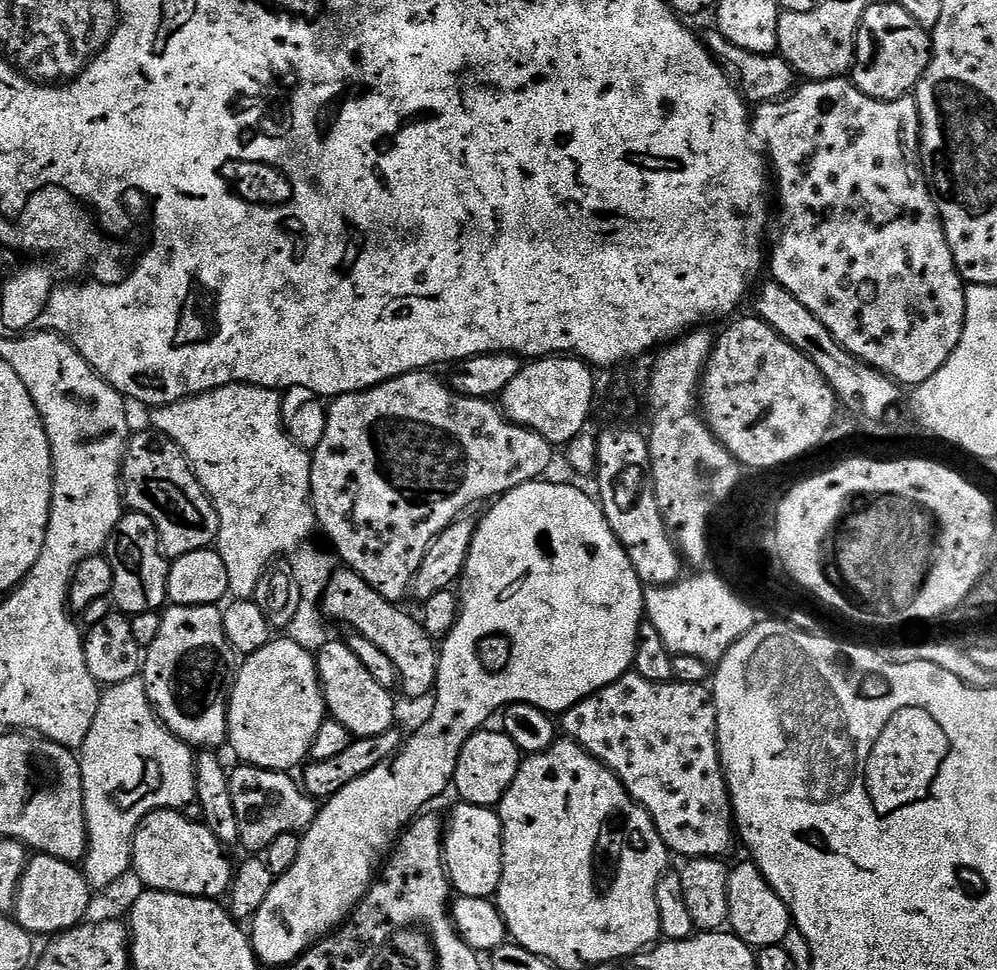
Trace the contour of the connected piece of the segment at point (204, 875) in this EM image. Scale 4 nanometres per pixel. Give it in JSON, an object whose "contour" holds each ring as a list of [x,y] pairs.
{"contour":[[[161,810],[152,812],[136,827],[132,868],[143,887],[153,892],[220,898],[231,889],[234,875],[234,864],[224,852],[225,845],[203,822],[187,820],[180,810]]]}

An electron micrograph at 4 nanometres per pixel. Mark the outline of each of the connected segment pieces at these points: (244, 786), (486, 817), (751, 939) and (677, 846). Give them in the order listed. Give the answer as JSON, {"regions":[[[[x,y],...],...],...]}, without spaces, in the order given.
{"regions":[[[[241,763],[239,766],[240,768],[231,769],[229,778],[228,778],[228,785],[230,786],[230,798],[234,802],[234,814],[243,818],[245,821],[252,820],[252,844],[256,848],[260,848],[260,850],[266,850],[271,846],[274,842],[274,838],[282,838],[282,834],[286,834],[287,832],[293,834],[300,834],[303,833],[305,828],[309,828],[314,822],[314,818],[316,817],[316,813],[318,811],[318,804],[317,801],[313,800],[311,796],[308,795],[307,792],[304,791],[303,787],[299,783],[296,784],[291,779],[293,778],[289,773],[286,772],[275,772],[274,770],[270,770],[269,768],[256,768],[253,764],[246,764]]],[[[457,803],[456,821],[446,832],[444,866],[448,879],[460,896],[470,898],[495,897],[504,869],[504,828],[492,808],[477,804]]],[[[754,862],[747,863],[733,867],[730,872],[728,910],[731,931],[754,950],[783,945],[788,931],[791,933],[794,928],[792,913],[788,910],[788,904],[782,902],[782,898],[778,898],[778,894],[768,885],[759,866]]],[[[629,674],[620,680],[615,680],[610,686],[606,686],[603,690],[596,693],[595,696],[588,696],[582,702],[578,702],[572,708],[567,708],[565,712],[559,717],[559,727],[562,729],[563,735],[567,739],[574,741],[576,744],[582,745],[594,759],[600,760],[604,765],[614,773],[617,778],[622,782],[622,786],[632,797],[636,799],[636,803],[640,804],[652,816],[654,826],[658,830],[658,834],[662,838],[662,842],[668,848],[669,853],[675,854],[676,852],[683,858],[691,858],[693,860],[707,860],[709,858],[724,858],[727,857],[727,852],[732,848],[732,836],[734,840],[734,817],[732,815],[732,798],[728,795],[728,783],[724,781],[724,768],[720,765],[720,743],[718,742],[718,718],[716,717],[716,702],[712,699],[712,693],[704,684],[681,684],[679,682],[661,682],[659,680],[647,680],[645,676],[639,674]]]]}

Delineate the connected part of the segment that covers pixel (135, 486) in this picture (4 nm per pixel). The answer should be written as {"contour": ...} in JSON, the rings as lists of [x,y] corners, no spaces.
{"contour":[[[155,430],[140,432],[128,441],[122,469],[122,500],[133,512],[146,514],[154,522],[160,550],[169,561],[182,554],[213,547],[220,529],[220,519],[212,500],[204,493],[198,478],[184,456],[184,451]]]}

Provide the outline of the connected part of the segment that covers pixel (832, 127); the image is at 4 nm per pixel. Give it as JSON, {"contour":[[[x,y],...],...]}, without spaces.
{"contour":[[[848,78],[813,80],[801,83],[782,100],[759,105],[754,112],[752,131],[759,139],[760,136],[764,139],[763,147],[774,173],[774,184],[780,187],[780,237],[772,248],[772,256],[770,252],[771,279],[794,294],[794,298],[798,298],[798,302],[802,302],[802,306],[806,306],[806,310],[810,310],[810,314],[814,314],[814,318],[818,318],[818,322],[830,330],[835,340],[863,364],[877,368],[901,386],[917,386],[933,378],[954,354],[962,338],[966,285],[956,268],[954,254],[944,233],[944,223],[940,220],[940,211],[936,209],[928,181],[924,179],[920,158],[920,111],[915,99],[907,95],[901,100],[875,100],[862,94],[862,90],[858,90]]]}

